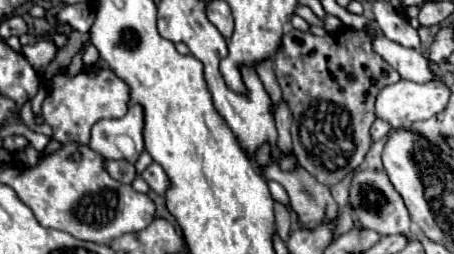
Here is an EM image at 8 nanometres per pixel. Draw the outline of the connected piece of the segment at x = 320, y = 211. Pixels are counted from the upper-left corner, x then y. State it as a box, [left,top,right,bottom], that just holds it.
[263,162,337,228]

